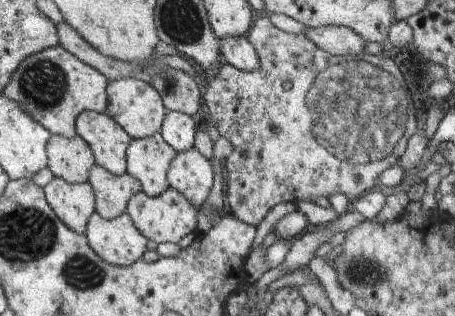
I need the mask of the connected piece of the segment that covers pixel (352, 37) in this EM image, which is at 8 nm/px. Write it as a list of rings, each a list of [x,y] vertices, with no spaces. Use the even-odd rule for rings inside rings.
[[[324,25],[305,28],[303,35],[319,49],[331,55],[357,55],[363,53],[365,42],[349,28]]]

